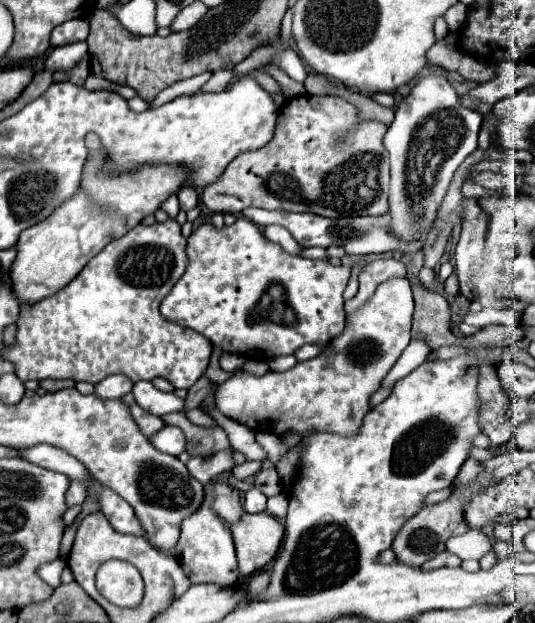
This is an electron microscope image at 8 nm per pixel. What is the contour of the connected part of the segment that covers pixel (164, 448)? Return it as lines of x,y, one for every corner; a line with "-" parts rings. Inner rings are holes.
164,426
150,440
160,452
166,452
166,454
172,454
172,456
180,456
182,452
186,452
186,436
176,426

